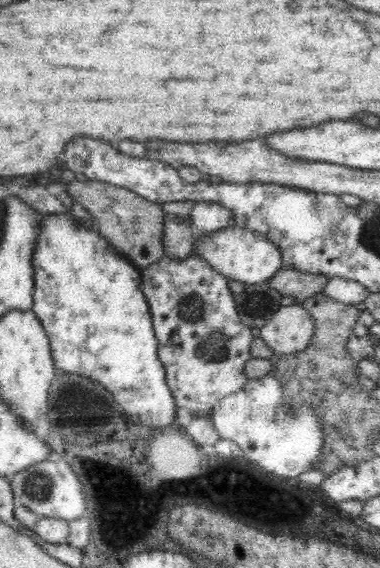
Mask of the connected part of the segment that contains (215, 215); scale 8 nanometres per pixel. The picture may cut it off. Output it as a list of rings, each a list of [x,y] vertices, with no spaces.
[[[197,201],[190,214],[191,230],[197,235],[205,235],[233,226],[233,212],[221,203]]]

